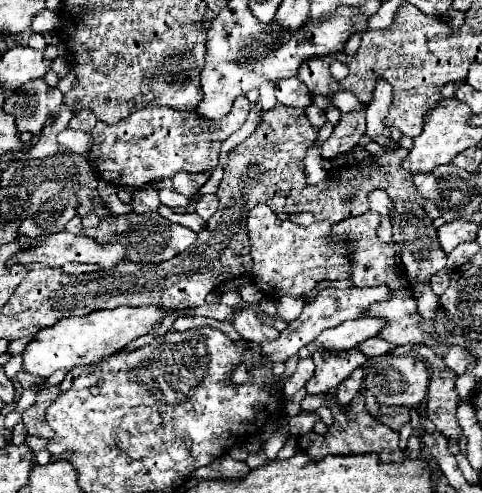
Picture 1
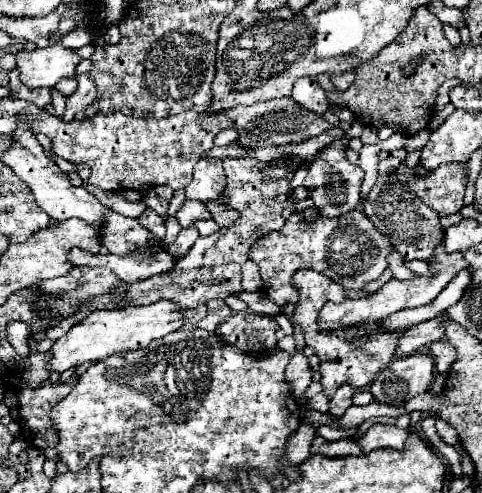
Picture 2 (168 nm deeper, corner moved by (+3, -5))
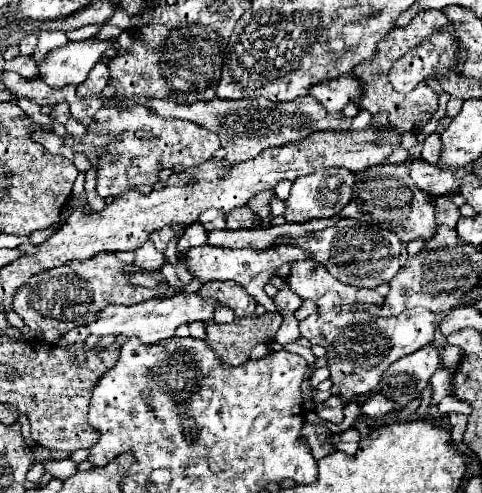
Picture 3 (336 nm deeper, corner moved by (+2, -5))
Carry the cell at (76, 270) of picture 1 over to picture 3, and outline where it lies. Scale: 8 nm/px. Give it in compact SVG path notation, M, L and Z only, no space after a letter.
M101 252L93 258L89 258L87 262L71 262L67 266L59 266L59 268L53 268L53 270L47 270L43 274L35 274L29 284L25 284L23 288L17 290L15 294L15 300L13 300L13 310L25 320L25 324L39 332L43 336L45 342L49 344L55 344L59 336L63 336L65 332L69 332L73 326L85 326L89 322L93 322L95 314L99 310L103 310L105 306L109 304L137 304L137 302L143 302L143 300L151 300L159 294L165 294L167 288L163 290L151 290L151 288L141 288L141 286L133 286L127 278L125 278L125 272L127 270L133 270L137 268L135 264L123 264L121 260L117 260L111 252Z

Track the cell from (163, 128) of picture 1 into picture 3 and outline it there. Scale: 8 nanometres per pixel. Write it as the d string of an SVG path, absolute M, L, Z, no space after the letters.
M103 106L87 126L83 140L77 140L71 134L59 136L53 130L39 126L33 126L31 138L57 156L61 154L61 148L85 154L91 166L97 168L97 194L103 198L119 196L139 186L153 186L159 182L161 170L181 174L181 170L189 170L209 160L221 146L217 134L205 130L203 126L153 114L153 110L145 110L145 106L133 106L133 110L113 110Z

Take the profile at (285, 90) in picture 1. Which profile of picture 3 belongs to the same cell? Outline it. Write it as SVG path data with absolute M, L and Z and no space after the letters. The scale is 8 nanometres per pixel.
M345 74L333 82L319 82L309 88L309 94L317 98L325 110L341 112L347 102L353 102L361 96L361 84L353 78L353 74Z

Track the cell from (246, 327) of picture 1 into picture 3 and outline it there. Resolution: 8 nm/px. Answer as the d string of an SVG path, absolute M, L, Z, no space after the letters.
M265 312L261 316L247 316L231 324L209 324L205 342L217 356L231 366L249 360L249 352L257 344L271 344L281 326L279 312Z

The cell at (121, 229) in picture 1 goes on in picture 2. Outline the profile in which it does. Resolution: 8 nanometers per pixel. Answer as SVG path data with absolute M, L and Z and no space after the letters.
M190 226L190 228L182 228L180 234L178 234L178 238L176 238L170 246L166 246L168 254L176 254L176 256L184 256L184 254L188 254L188 250L192 248L192 244L196 242L198 236L200 236L200 234L198 234L198 230L196 230L194 226Z

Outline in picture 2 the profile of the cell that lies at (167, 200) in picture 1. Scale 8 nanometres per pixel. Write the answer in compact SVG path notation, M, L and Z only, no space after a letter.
M186 200L186 202L180 206L180 210L176 212L176 220L180 222L182 228L192 226L192 224L198 222L198 220L210 220L210 218L212 218L212 216L210 216L206 204L204 204L204 202L196 202L196 200Z

